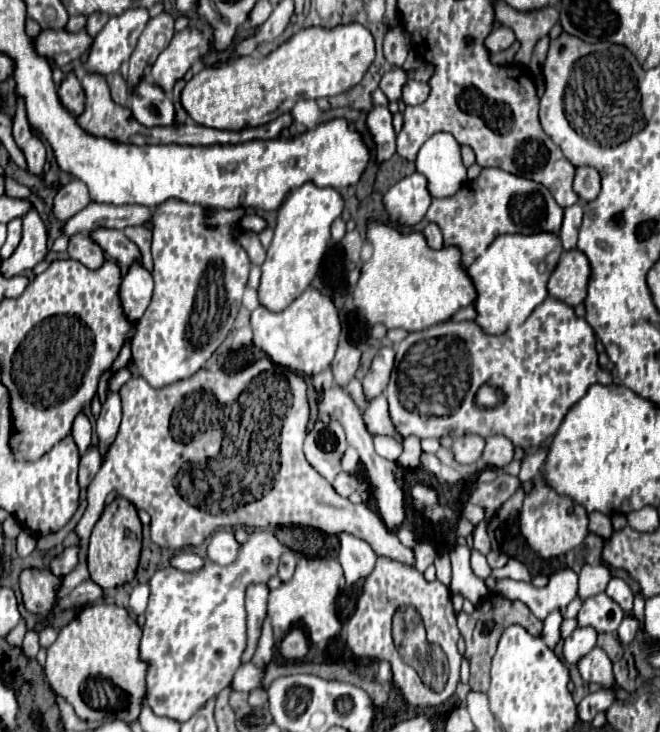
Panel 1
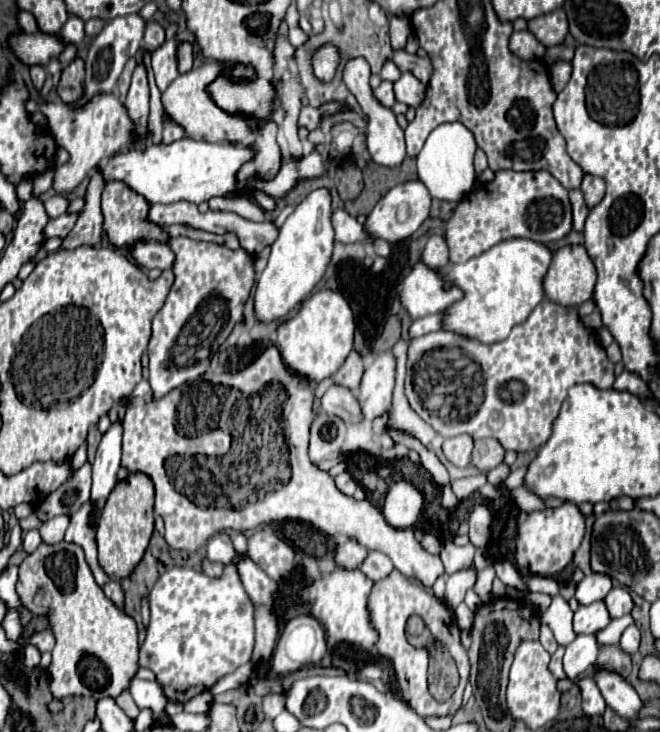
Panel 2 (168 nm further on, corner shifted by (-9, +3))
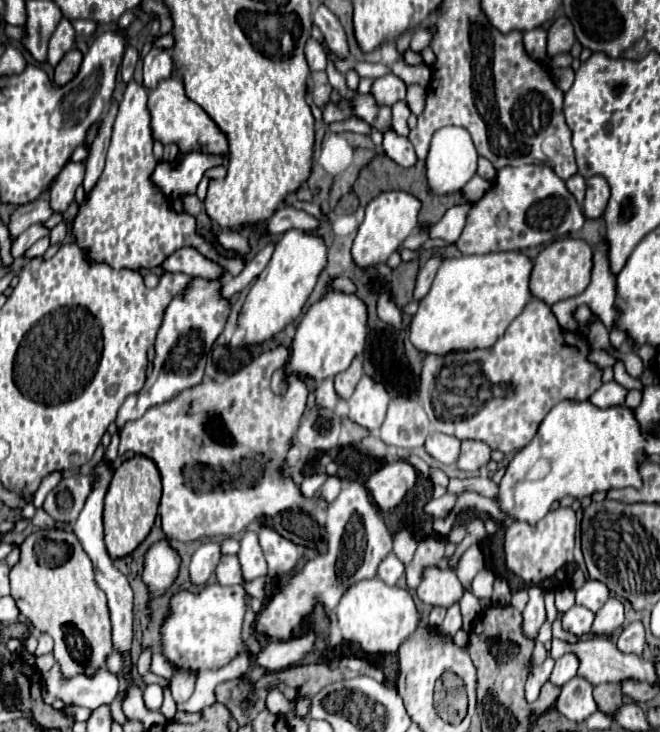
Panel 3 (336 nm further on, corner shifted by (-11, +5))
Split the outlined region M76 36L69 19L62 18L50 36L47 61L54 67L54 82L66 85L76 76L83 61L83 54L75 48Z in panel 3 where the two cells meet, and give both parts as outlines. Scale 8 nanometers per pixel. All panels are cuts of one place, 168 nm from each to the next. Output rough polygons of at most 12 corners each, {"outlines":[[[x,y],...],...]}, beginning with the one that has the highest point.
{"outlines":[[[62,18],[47,49],[48,63],[56,68],[75,48],[75,31]],[[77,48],[64,54],[54,69],[54,82],[66,85],[83,61]]]}

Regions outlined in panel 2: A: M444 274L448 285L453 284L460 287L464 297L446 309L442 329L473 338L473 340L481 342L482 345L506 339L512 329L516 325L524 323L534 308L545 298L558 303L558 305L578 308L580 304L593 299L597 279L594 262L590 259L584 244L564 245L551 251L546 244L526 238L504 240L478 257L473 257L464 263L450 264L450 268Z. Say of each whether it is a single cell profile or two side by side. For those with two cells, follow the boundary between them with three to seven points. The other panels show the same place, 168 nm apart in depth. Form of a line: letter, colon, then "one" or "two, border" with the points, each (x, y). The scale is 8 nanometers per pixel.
A: two, border (554, 250), (543, 282), (545, 297)

